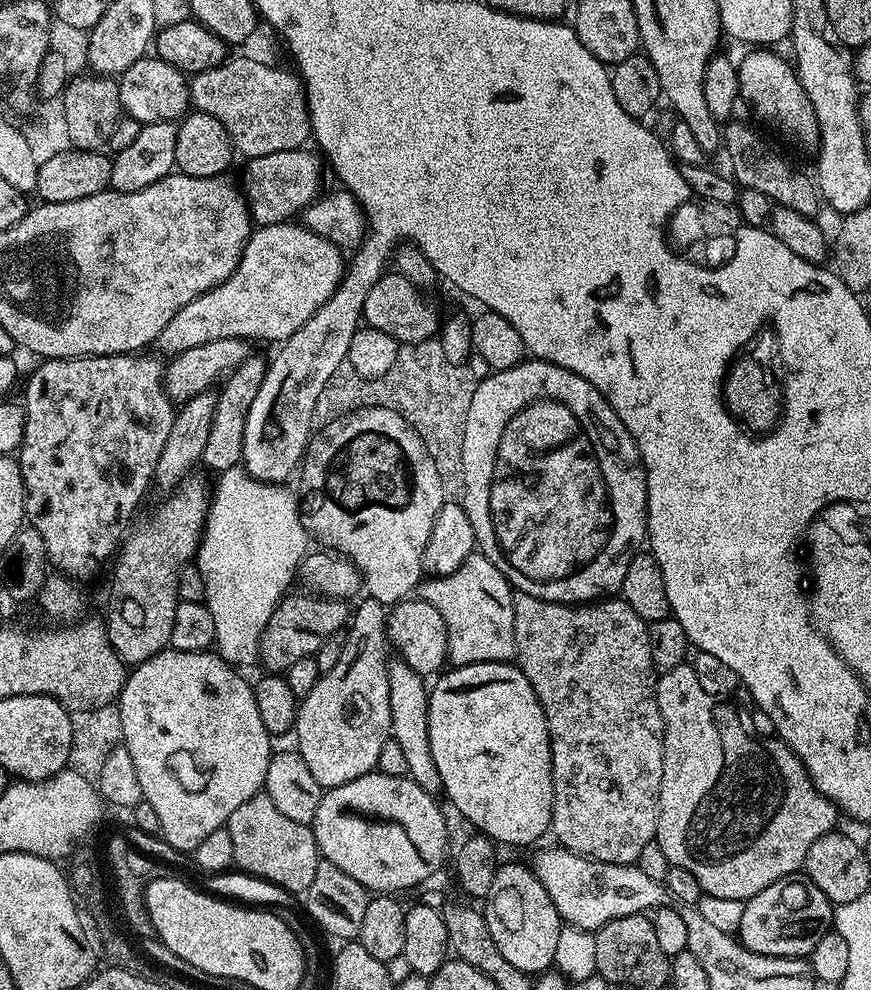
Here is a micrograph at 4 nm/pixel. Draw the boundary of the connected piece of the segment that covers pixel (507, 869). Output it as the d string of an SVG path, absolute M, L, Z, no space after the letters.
M501 863L497 867L482 911L486 926L490 926L490 938L494 938L506 962L529 974L549 971L555 965L554 950L558 950L562 921L554 902L550 902L550 894L546 894L546 888L538 882L527 863Z

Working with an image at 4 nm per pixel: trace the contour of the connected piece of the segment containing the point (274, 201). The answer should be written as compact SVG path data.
M304 148L282 150L278 154L257 156L245 163L248 165L244 168L242 191L248 202L248 212L259 227L282 224L289 218L299 217L296 215L319 194L321 161L315 151L308 151Z

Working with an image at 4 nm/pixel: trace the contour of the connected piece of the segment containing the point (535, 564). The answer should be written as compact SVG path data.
M526 358L518 366L510 366L510 370L492 372L481 379L470 401L469 413L466 414L462 466L465 472L463 506L470 518L470 526L474 526L479 551L490 558L494 566L498 566L515 591L534 594L534 598L542 598L546 602L579 606L611 597L623 589L626 569L637 552L641 551L648 534L648 483L634 438L630 438L626 426L622 426L622 418L614 414L610 402L606 402L604 395L590 386L586 378L554 362Z

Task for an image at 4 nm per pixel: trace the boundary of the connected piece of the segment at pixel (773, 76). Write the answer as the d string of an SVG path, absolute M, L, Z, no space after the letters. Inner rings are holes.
M752 50L748 57L739 61L736 73L740 87L740 100L752 107L752 112L760 120L769 120L782 135L796 144L819 145L820 131L814 106L802 90L795 67L788 64L776 53L776 50Z

